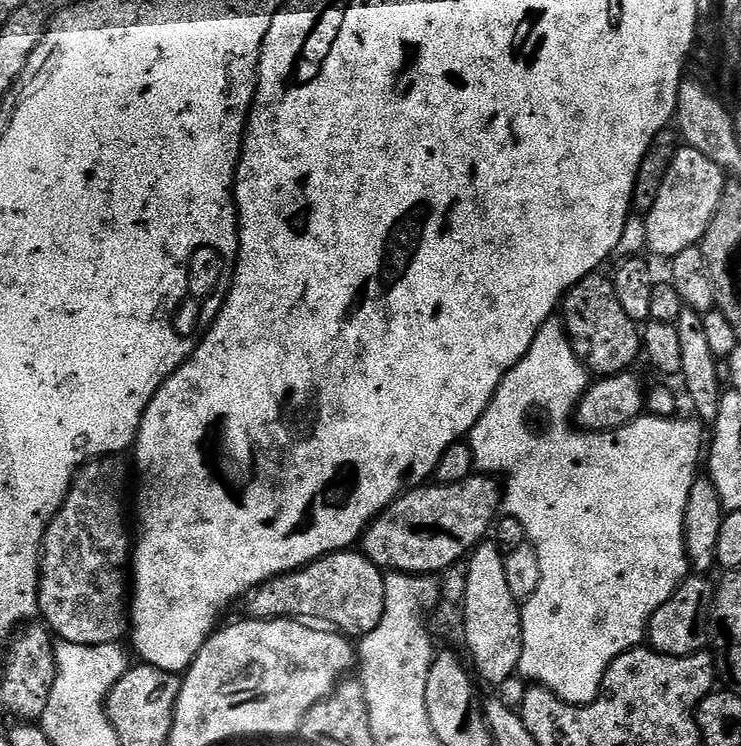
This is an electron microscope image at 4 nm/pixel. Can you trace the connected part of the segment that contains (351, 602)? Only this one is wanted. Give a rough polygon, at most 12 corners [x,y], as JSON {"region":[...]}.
{"region":[[332,552],[249,592],[247,615],[349,638],[382,622],[382,569]]}

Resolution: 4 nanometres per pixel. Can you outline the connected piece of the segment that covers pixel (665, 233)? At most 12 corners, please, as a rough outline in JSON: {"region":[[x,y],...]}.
{"region":[[677,147],[644,220],[647,251],[697,247],[724,169]]}

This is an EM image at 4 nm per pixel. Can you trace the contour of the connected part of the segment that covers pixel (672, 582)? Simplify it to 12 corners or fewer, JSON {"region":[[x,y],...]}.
{"region":[[695,419],[506,444],[538,550],[519,675],[592,704],[689,575]]}

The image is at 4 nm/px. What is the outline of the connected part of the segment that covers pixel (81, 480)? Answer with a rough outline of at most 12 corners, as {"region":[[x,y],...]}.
{"region":[[128,468],[79,469],[44,535],[57,641],[129,631]]}

